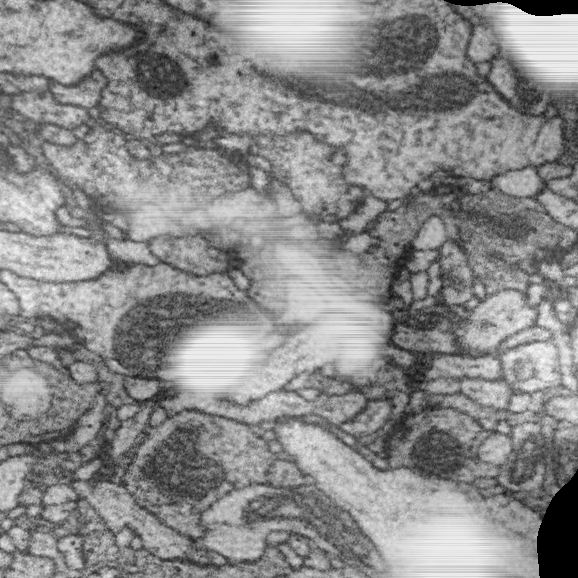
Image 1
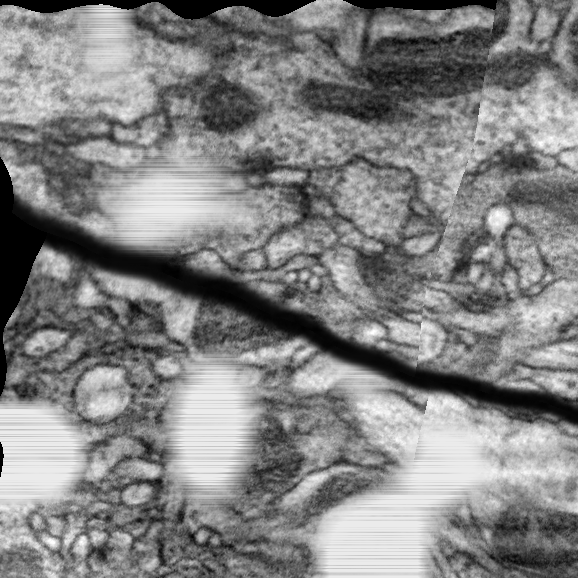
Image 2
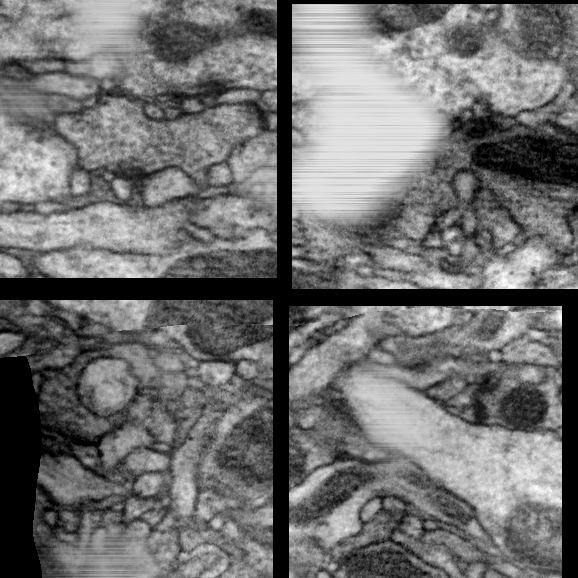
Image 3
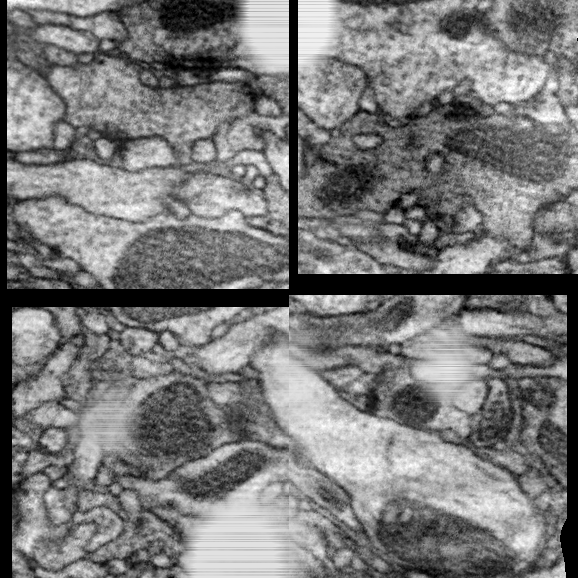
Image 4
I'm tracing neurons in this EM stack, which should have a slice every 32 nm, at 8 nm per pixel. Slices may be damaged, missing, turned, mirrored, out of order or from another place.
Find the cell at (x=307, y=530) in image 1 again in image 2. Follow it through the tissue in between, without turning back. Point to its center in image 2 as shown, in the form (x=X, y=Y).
(x=317, y=511)

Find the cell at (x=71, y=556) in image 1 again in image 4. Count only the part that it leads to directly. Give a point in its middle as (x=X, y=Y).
(x=52, y=501)

